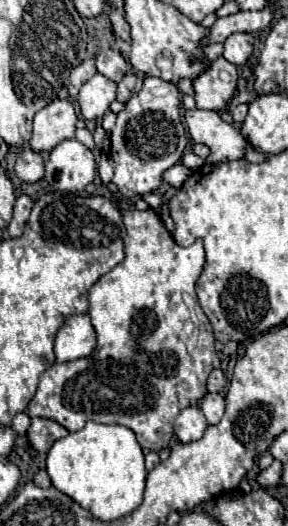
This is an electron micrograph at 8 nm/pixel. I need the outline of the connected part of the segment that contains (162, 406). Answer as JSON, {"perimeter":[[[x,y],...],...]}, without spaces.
{"perimeter":[[[129,210],[123,214],[123,222],[125,222],[125,230],[127,230],[127,236],[123,238],[123,244],[125,244],[125,260],[121,264],[117,264],[109,274],[101,276],[89,290],[89,316],[91,316],[91,324],[97,332],[97,348],[93,352],[93,356],[87,356],[87,358],[79,358],[79,360],[73,360],[73,362],[65,362],[65,364],[59,364],[55,362],[51,368],[47,368],[43,374],[41,374],[41,380],[39,380],[39,386],[37,386],[37,392],[33,396],[33,400],[29,402],[29,408],[27,408],[27,414],[31,418],[35,416],[41,416],[41,418],[49,418],[49,420],[55,420],[59,422],[61,426],[65,426],[69,432],[75,432],[75,430],[81,430],[85,426],[85,422],[93,420],[93,422],[99,422],[99,424],[121,424],[121,426],[127,426],[131,428],[135,434],[137,434],[137,440],[141,444],[141,448],[145,450],[161,450],[161,448],[167,448],[173,440],[173,422],[177,418],[177,414],[181,412],[183,406],[197,406],[203,396],[207,394],[207,388],[205,388],[205,380],[209,376],[209,372],[219,366],[219,358],[217,358],[217,352],[213,348],[215,344],[215,336],[213,336],[213,330],[211,330],[211,324],[207,320],[207,316],[203,314],[201,306],[199,306],[199,300],[197,300],[197,294],[195,294],[195,284],[201,276],[201,268],[205,264],[205,252],[203,252],[203,244],[201,240],[197,240],[195,244],[183,248],[179,246],[171,234],[165,230],[163,222],[159,220],[159,216],[153,212],[153,210],[145,210],[145,212],[139,212],[139,210]]]}

